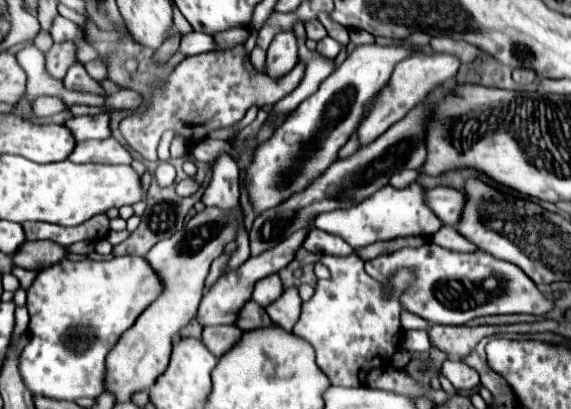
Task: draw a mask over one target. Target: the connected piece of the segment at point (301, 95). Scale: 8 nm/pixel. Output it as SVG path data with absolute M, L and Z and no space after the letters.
M297 22L293 26L293 34L297 36L297 42L299 42L299 60L307 62L307 70L305 70L305 76L301 80L301 84L285 98L281 98L281 102L275 104L273 112L269 114L269 120L277 114L283 114L283 112L293 112L305 98L309 98L317 88L319 84L335 70L335 62L329 60L329 58L323 58L319 52L311 52L307 46L305 46L305 40L307 40L307 34L305 34L305 26L303 22Z

